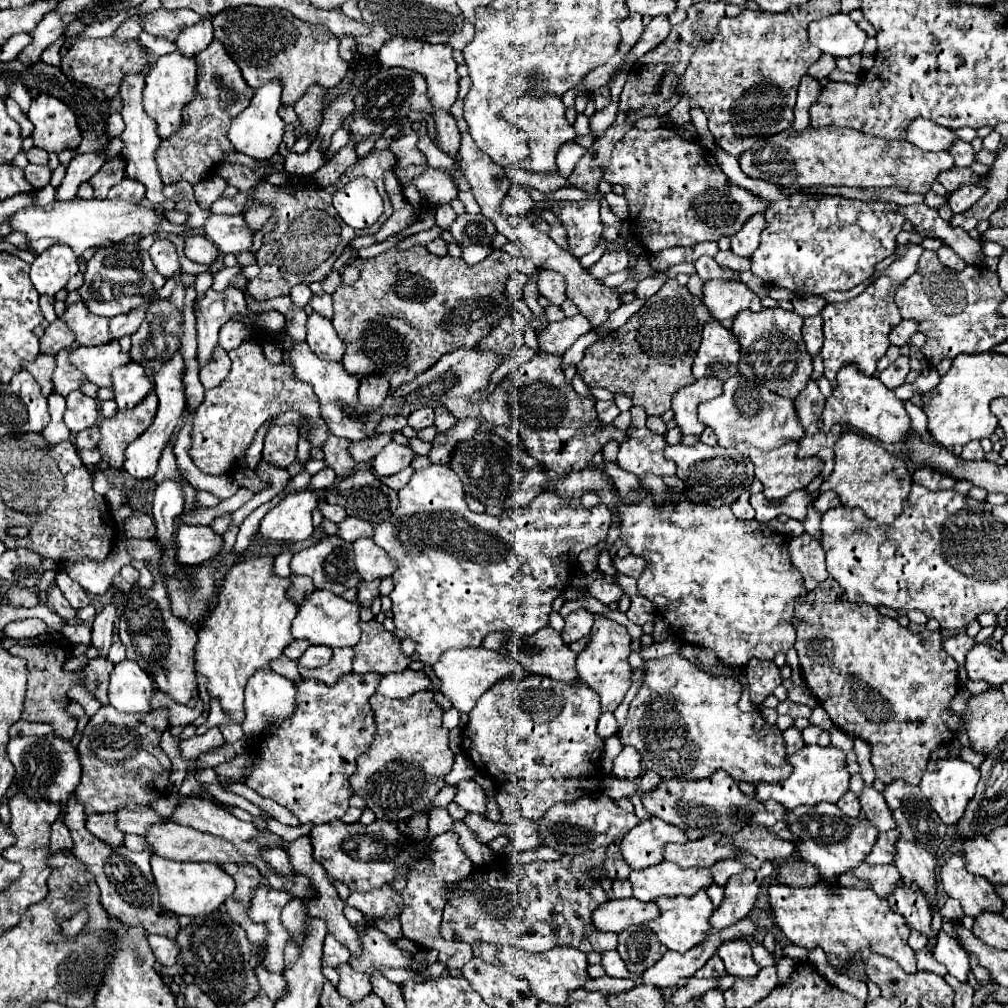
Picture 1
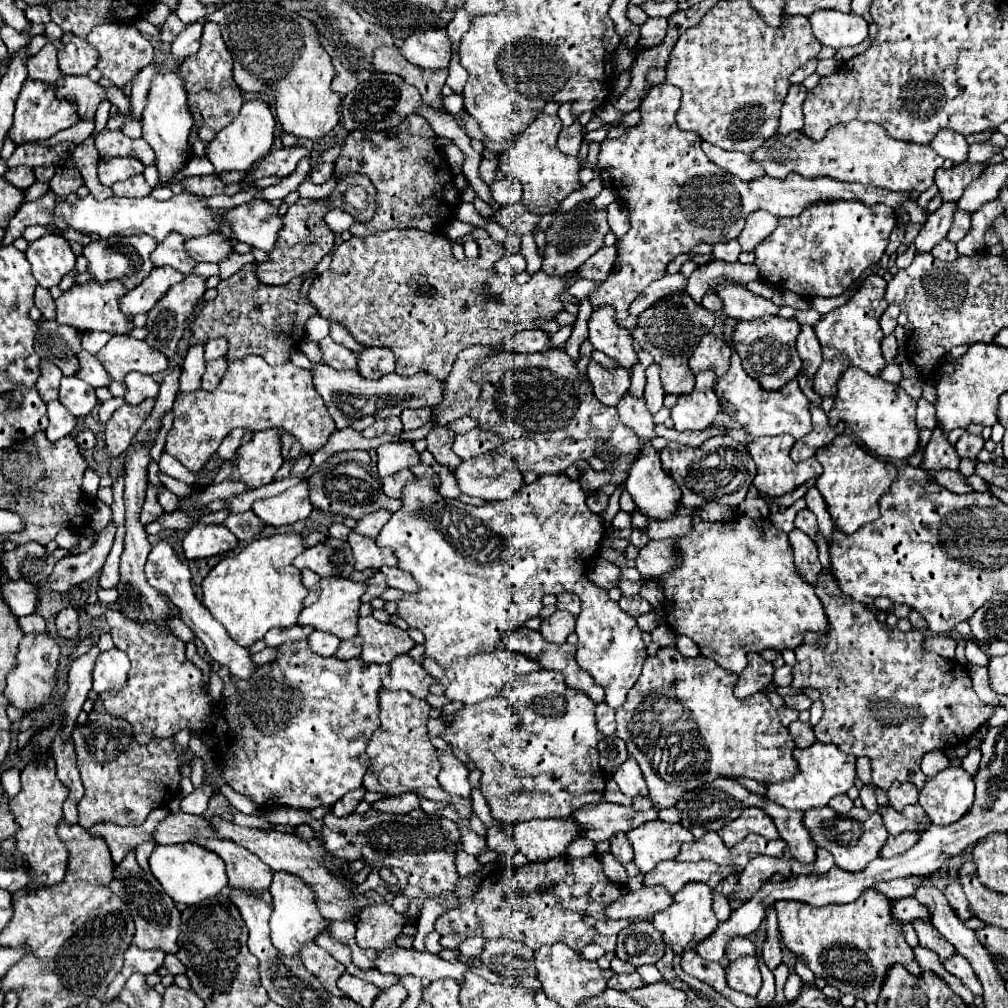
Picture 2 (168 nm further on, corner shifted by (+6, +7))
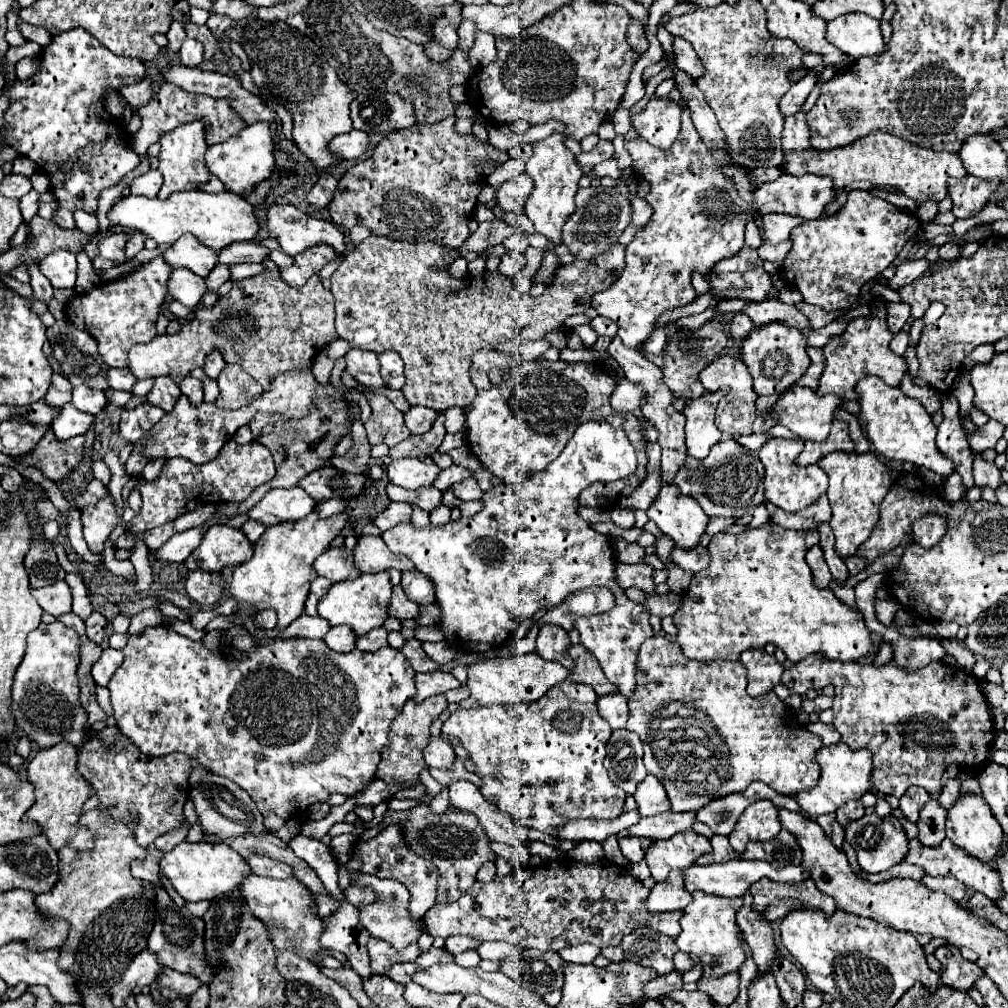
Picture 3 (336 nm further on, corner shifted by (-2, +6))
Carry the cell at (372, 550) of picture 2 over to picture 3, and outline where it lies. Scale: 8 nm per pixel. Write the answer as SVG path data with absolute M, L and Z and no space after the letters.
M361 535L357 547L353 549L355 569L361 573L377 573L387 571L391 567L399 571L415 571L415 565L405 555L395 555L387 549L381 537Z

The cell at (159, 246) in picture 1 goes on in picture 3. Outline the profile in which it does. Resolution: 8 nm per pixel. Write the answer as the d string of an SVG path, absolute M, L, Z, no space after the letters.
M183 235L167 251L163 251L163 259L171 267L185 267L201 277L207 277L217 265L217 251L205 247L193 235Z

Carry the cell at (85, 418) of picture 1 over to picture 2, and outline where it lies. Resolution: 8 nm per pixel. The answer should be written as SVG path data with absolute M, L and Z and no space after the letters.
M63 376L61 388L59 388L59 402L75 416L75 418L85 418L93 406L97 404L95 388L89 386L87 382L79 378L67 378Z

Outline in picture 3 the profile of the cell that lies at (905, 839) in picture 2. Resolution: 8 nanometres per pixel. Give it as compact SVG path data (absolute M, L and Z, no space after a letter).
M917 839L909 841L909 853L905 857L907 863L913 863L913 865L919 865L925 869L927 875L931 877L955 877L959 879L961 883L965 883L969 889L977 891L977 893L983 893L985 897L989 897L991 901L997 901L1003 897L1003 889L1001 889L1001 877L999 877L999 871L995 867L991 867L989 863L983 863L979 859L973 859L969 857L965 851L961 851L959 847L951 847L951 841L945 839L939 847L923 847Z

